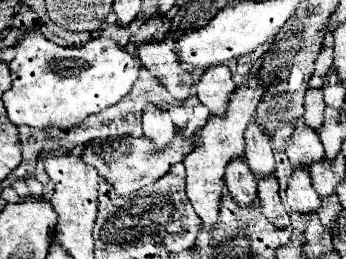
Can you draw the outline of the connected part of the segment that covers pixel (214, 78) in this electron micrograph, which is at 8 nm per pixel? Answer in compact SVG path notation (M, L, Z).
M212 66L206 68L200 80L196 82L198 98L204 106L210 108L212 114L224 114L224 108L228 106L228 96L234 92L236 84L230 78L228 66Z

